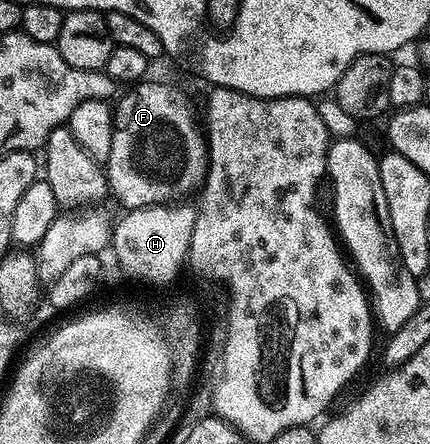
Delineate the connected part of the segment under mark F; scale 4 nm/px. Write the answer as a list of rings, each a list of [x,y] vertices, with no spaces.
[[[140,81],[124,96],[119,96],[120,104],[114,107],[114,142],[110,144],[110,157],[106,164],[108,186],[113,196],[117,195],[125,204],[125,208],[158,207],[172,205],[183,195],[203,184],[208,174],[208,145],[205,132],[196,124],[196,111],[188,100],[188,95],[180,87],[172,83],[148,83]]]

